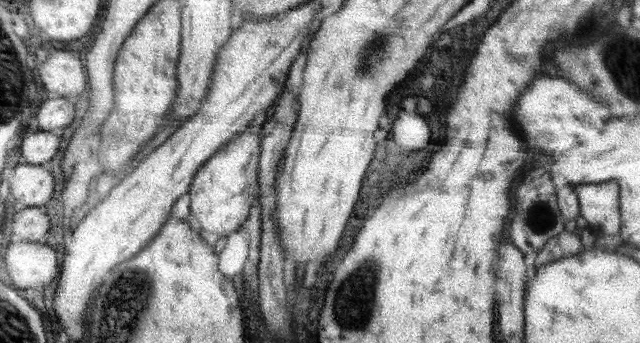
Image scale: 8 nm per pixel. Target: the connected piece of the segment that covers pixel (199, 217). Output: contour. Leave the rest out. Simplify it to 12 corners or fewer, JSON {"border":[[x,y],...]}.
{"border":[[243,133],[197,173],[199,231],[229,237],[261,191],[265,135]]}

